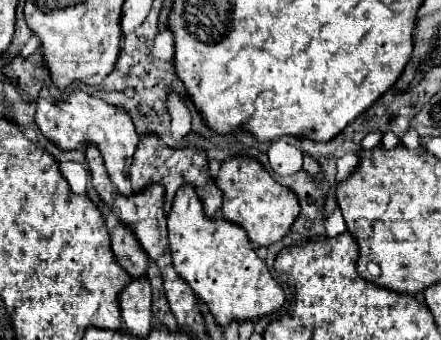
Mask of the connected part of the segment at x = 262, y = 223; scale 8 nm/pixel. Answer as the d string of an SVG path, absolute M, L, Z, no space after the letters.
M232 157L224 161L220 167L216 185L224 197L224 203L220 209L222 217L230 223L240 225L248 233L248 239L250 243L254 243L254 247L270 247L282 241L282 237L290 231L292 223L300 213L296 195L288 187L278 185L256 159Z

